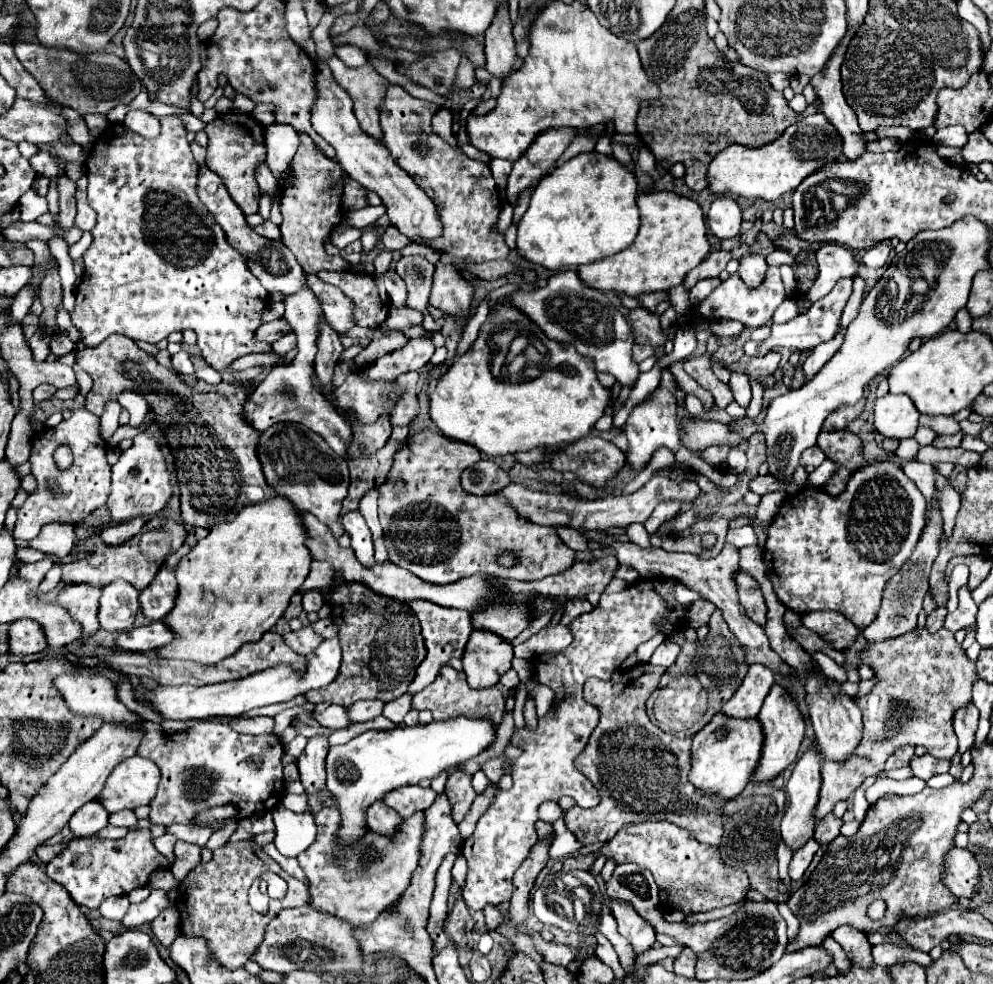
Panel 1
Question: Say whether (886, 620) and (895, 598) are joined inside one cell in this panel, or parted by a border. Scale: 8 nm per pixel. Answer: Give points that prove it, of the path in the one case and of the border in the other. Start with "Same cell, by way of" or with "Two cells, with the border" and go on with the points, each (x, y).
Same cell, by way of (884, 619)

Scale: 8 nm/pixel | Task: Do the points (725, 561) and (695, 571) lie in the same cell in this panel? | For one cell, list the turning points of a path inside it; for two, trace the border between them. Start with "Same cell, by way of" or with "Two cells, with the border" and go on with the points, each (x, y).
Same cell, by way of (723, 575)

